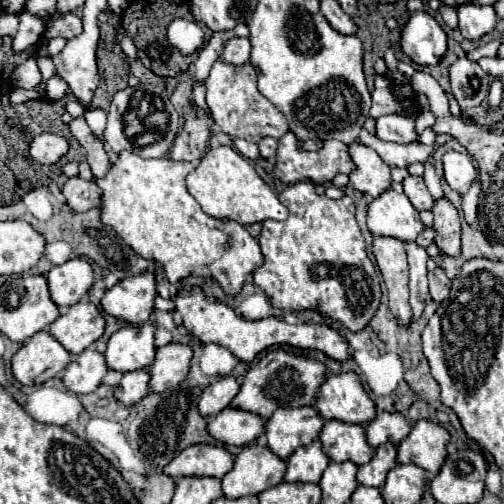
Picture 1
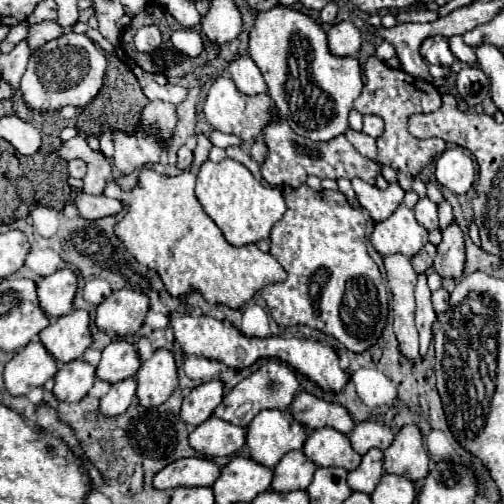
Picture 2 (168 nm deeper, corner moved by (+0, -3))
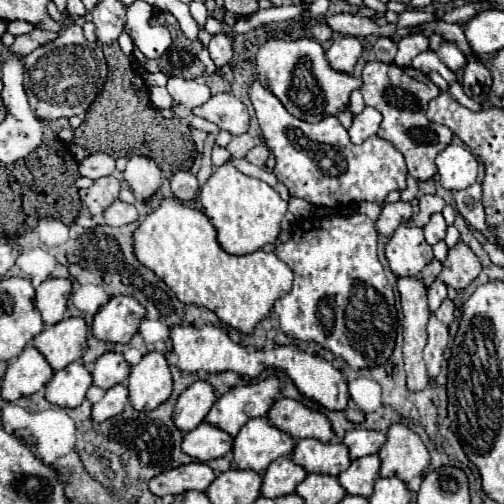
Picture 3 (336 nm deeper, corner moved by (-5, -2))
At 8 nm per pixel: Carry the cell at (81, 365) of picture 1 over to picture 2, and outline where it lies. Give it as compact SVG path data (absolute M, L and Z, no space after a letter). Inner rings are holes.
M73 360L73 362L61 364L53 380L55 380L53 396L57 400L79 402L95 382L95 366L83 360Z

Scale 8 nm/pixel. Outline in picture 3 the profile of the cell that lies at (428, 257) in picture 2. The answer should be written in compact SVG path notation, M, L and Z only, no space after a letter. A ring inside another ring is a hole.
M432 259L432 261L422 269L422 281L426 283L426 287L436 279L436 275L440 273L440 269L442 269L442 263L440 263L438 259Z

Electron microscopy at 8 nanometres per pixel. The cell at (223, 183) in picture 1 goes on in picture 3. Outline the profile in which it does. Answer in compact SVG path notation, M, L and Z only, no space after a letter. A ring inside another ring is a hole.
M224 163L222 167L214 169L214 173L210 175L210 179L200 189L200 205L202 205L202 211L206 213L206 217L216 227L218 241L220 241L222 249L228 251L228 253L232 253L232 255L246 255L246 253L262 249L266 243L274 243L276 237L278 237L278 233L280 233L280 221L282 221L282 217L288 211L288 203L272 187L268 187L260 179L244 175L232 163Z

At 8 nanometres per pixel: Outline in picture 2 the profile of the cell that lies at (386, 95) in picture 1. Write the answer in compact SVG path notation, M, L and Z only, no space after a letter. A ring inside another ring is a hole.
M375 56L365 62L365 86L359 98L355 100L355 110L361 114L381 116L385 122L385 132L377 138L377 160L383 166L391 166L405 176L417 176L431 160L439 158L445 152L445 142L441 138L419 140L409 134L407 120L417 112L433 112L441 106L439 90L421 78L415 78L399 68L391 68Z

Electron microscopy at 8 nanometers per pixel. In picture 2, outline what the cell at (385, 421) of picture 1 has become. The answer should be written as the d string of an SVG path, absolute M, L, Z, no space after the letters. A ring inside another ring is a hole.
M367 420L367 422L361 422L353 428L353 432L349 434L349 440L351 440L353 450L363 456L371 448L385 450L393 442L393 436L395 434L385 424Z

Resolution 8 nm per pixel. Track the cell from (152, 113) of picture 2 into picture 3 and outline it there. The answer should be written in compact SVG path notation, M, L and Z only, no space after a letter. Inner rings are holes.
M132 155L124 169L124 179L128 181L136 199L144 199L160 187L162 171L150 157Z

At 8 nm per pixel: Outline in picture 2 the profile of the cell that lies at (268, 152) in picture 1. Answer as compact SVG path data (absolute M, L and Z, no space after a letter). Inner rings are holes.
M257 138L251 146L251 158L257 162L257 164L263 164L265 162L265 156L267 156L267 148L265 148L265 142L261 138Z

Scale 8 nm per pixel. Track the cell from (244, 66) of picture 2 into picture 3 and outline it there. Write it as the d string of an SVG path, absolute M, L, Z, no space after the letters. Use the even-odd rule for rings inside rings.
M258 77L250 81L248 97L256 109L256 119L266 145L276 157L274 175L288 187L292 197L302 197L316 207L340 207L358 201L384 203L390 191L402 191L406 187L404 157L392 147L392 143L378 135L366 139L362 145L354 145L336 117L328 117L316 125L300 121L284 109Z

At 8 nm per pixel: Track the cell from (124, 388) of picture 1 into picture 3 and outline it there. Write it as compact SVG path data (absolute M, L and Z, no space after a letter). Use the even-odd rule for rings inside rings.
M122 383L114 385L106 391L104 399L92 407L92 419L96 423L102 423L102 421L122 413L126 405L128 405L128 387Z

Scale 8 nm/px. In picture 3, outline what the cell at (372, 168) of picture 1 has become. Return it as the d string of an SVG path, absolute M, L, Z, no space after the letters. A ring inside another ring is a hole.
M396 201L396 203L384 203L382 205L382 213L376 221L378 233L382 233L384 237L390 237L394 233L394 229L412 217L412 205L406 201Z

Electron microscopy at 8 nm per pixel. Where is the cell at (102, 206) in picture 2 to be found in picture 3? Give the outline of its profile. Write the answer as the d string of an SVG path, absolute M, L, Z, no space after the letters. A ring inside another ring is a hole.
M114 201L110 207L106 207L102 219L110 227L120 227L126 223L134 223L138 219L138 211L134 205L128 205L124 201Z

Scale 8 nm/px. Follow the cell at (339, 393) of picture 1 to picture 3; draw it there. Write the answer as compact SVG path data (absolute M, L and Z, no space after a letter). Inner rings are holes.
M288 397L276 399L268 417L272 425L286 431L294 439L314 437L318 441L332 441L336 437L330 419L322 411L308 409L296 399L288 399Z

